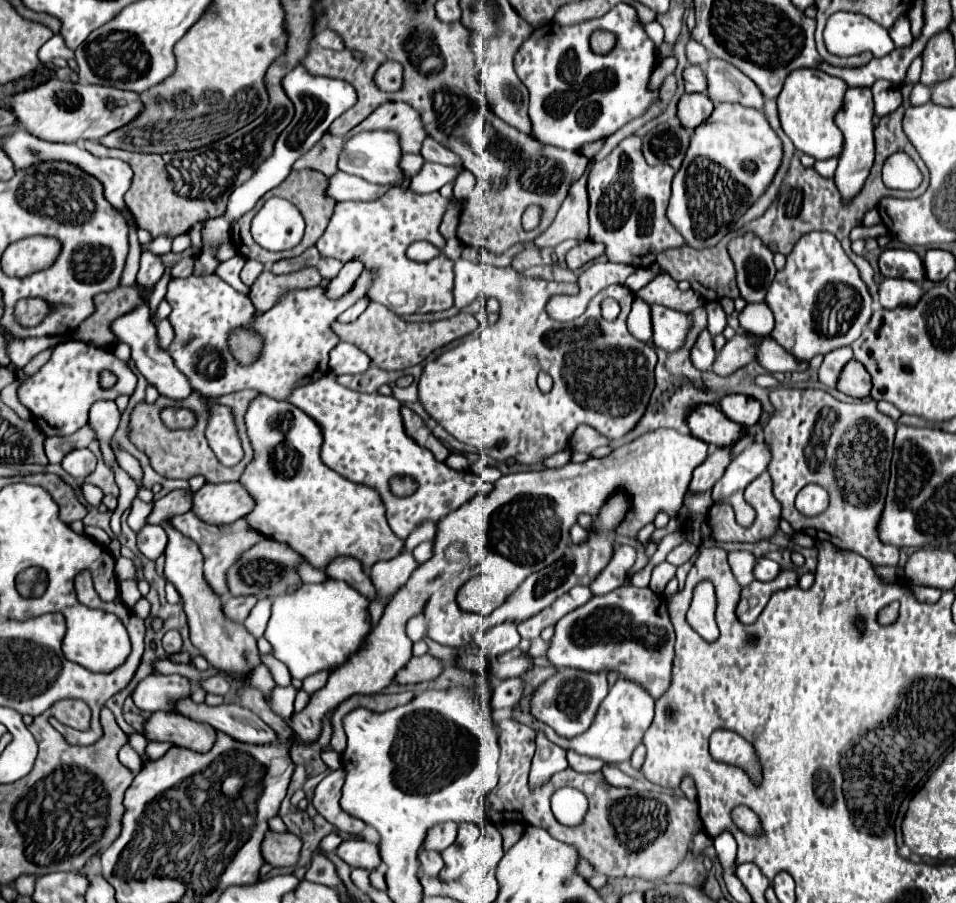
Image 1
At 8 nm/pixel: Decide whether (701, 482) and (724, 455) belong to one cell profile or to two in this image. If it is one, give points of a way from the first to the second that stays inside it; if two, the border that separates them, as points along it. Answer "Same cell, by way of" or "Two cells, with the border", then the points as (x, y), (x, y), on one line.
Same cell, by way of (706, 474)

